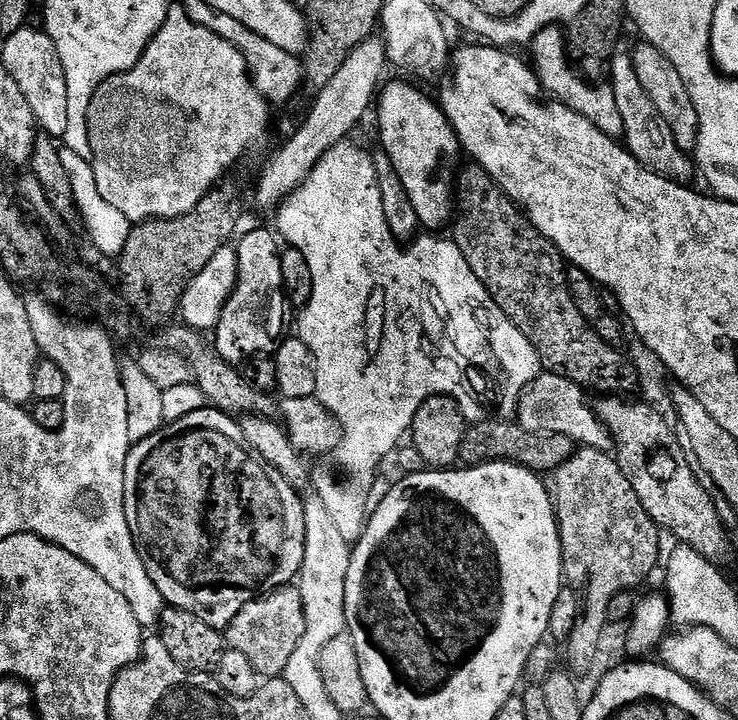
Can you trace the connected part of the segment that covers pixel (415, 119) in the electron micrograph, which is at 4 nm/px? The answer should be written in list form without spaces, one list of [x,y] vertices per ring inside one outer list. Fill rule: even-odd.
[[[396,80],[393,84],[385,83],[378,93],[378,103],[374,108],[374,116],[380,123],[379,147],[390,158],[394,170],[398,170],[398,178],[402,178],[402,186],[406,186],[406,194],[410,194],[410,202],[414,202],[414,211],[417,212],[421,229],[444,230],[454,220],[454,185],[458,179],[456,163],[462,157],[460,139],[452,129],[452,124],[446,118],[444,109],[435,99],[432,100],[420,88],[412,84],[403,84]]]

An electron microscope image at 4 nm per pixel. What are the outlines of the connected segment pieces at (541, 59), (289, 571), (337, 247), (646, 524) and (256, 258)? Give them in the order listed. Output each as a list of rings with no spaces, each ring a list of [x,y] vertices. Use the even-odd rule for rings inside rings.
[[[559,27],[543,28],[532,39],[530,51],[532,51],[533,61],[531,60],[531,63],[534,65],[536,77],[539,78],[541,86],[549,97],[559,100],[570,110],[578,113],[579,116],[586,117],[591,124],[598,126],[598,130],[602,130],[607,136],[613,138],[623,137],[622,114],[618,114],[618,106],[614,102],[612,91],[595,92],[592,89],[595,87],[587,79],[581,78],[575,71],[572,71],[573,73],[568,72],[570,60],[566,55],[566,36]]]
[[[205,406],[194,410],[194,414],[186,414],[186,418],[178,418],[173,424],[165,423],[150,438],[133,444],[126,458],[126,474],[124,475],[124,505],[126,506],[126,522],[130,526],[130,534],[134,538],[134,546],[146,566],[146,574],[150,574],[150,582],[158,586],[165,605],[181,608],[194,618],[202,618],[206,626],[227,629],[230,622],[251,600],[266,596],[276,589],[291,585],[299,577],[300,567],[304,561],[306,550],[306,518],[301,493],[288,485],[274,470],[274,466],[266,463],[246,442],[246,434],[242,434],[239,423],[229,413],[219,408]]]
[[[352,143],[335,144],[316,163],[309,176],[275,209],[276,224],[274,223],[274,228],[282,237],[283,243],[297,248],[302,254],[302,258],[306,258],[306,262],[310,266],[312,293],[308,299],[308,305],[299,313],[300,332],[298,332],[298,339],[306,342],[310,354],[314,354],[316,399],[320,400],[326,410],[336,416],[338,422],[344,428],[344,437],[341,444],[334,451],[334,458],[340,463],[341,470],[348,475],[348,481],[345,484],[324,484],[321,488],[318,488],[318,494],[322,498],[326,510],[330,510],[330,518],[334,518],[334,526],[338,526],[342,538],[346,538],[346,542],[354,546],[360,541],[364,533],[366,513],[370,508],[368,491],[372,488],[372,475],[375,474],[376,467],[383,462],[384,456],[386,458],[391,457],[396,449],[401,446],[405,437],[409,435],[414,422],[414,414],[418,414],[418,406],[422,406],[424,399],[428,396],[436,396],[440,390],[446,390],[446,382],[442,382],[442,379],[444,379],[442,348],[438,348],[438,342],[442,342],[442,336],[446,332],[446,324],[458,324],[458,316],[468,316],[468,314],[472,314],[472,310],[476,312],[480,300],[488,300],[491,295],[488,294],[486,286],[482,286],[482,282],[474,274],[474,270],[470,270],[470,262],[466,262],[466,258],[460,247],[457,246],[455,239],[443,240],[440,237],[443,235],[440,234],[420,234],[407,246],[401,241],[393,239],[390,228],[386,224],[386,216],[382,214],[382,194],[378,190],[378,174],[374,170],[372,157],[367,151],[364,153],[358,145]],[[428,324],[430,326],[436,324],[434,334],[430,336],[432,342],[436,342],[436,344],[426,344],[426,326]]]
[[[583,446],[577,447],[565,464],[551,473],[550,491],[552,505],[556,507],[556,521],[560,527],[562,558],[564,559],[564,579],[567,587],[576,591],[580,599],[580,617],[572,624],[572,633],[568,636],[568,664],[573,673],[588,672],[596,655],[600,652],[600,639],[604,636],[604,627],[609,627],[607,611],[616,594],[638,589],[640,583],[651,572],[657,571],[658,536],[661,530],[652,521],[650,514],[638,502],[634,486],[622,474],[620,463],[615,455]]]
[[[256,228],[244,237],[241,235],[240,244],[235,245],[238,254],[236,289],[230,294],[214,329],[217,354],[233,366],[247,365],[257,356],[271,357],[286,339],[284,323],[288,320],[290,304],[286,299],[282,278],[282,244],[277,233],[268,228]]]

